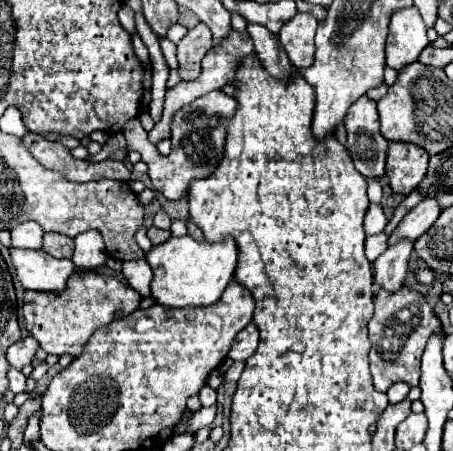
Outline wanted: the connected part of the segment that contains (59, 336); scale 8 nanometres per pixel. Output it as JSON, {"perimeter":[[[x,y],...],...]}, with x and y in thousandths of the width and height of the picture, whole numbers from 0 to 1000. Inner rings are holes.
{"perimeter":[[[161,603],[139,647],[55,643],[51,710],[60,736],[82,749],[82,758],[104,785],[135,789],[148,780],[170,794],[210,732],[219,732],[227,718],[245,718],[249,710],[276,705],[280,696],[302,687],[307,665],[307,647],[298,647],[249,612],[236,612],[227,603]]]}

